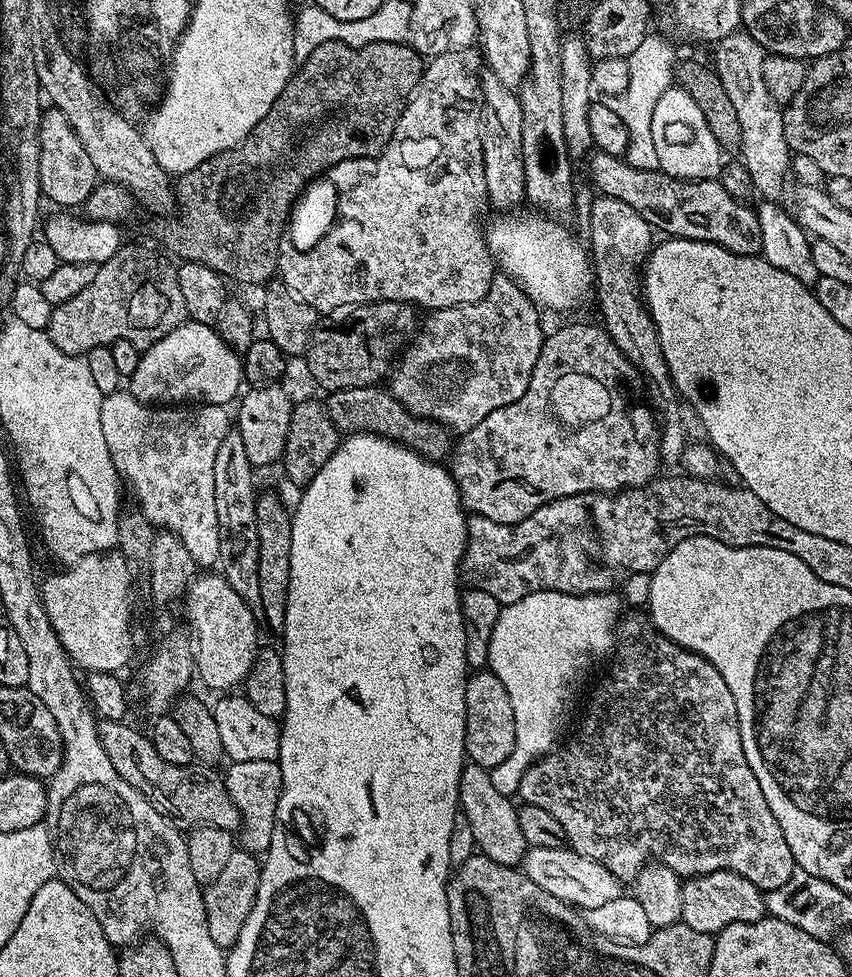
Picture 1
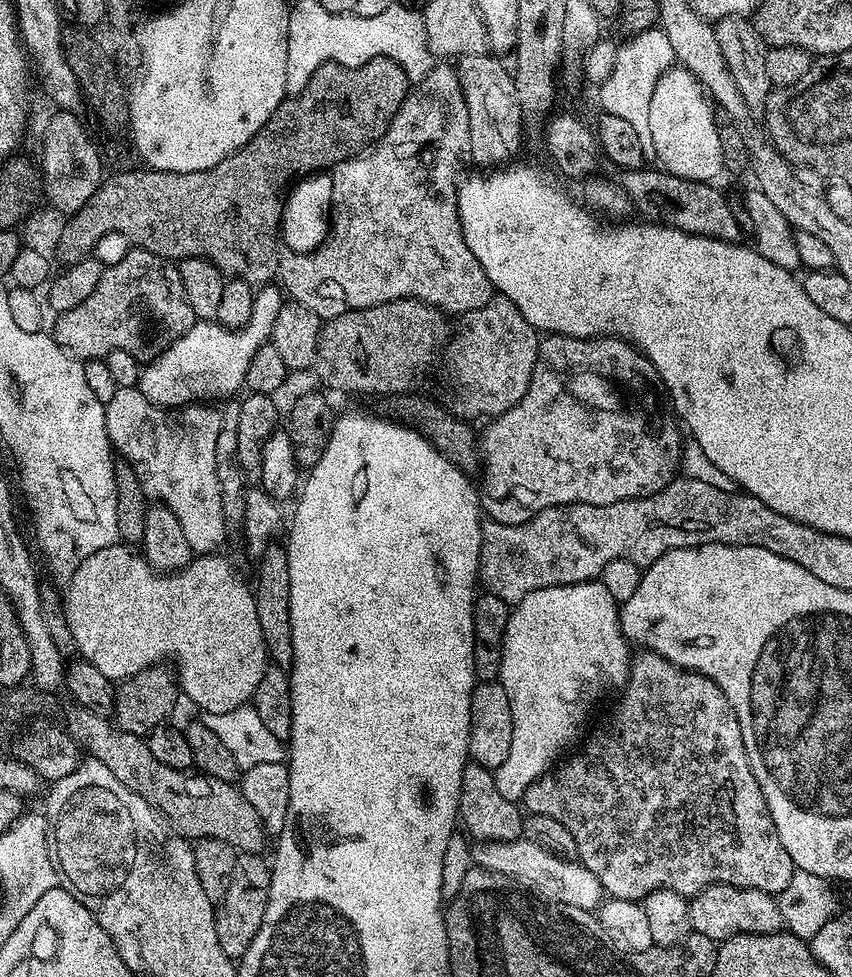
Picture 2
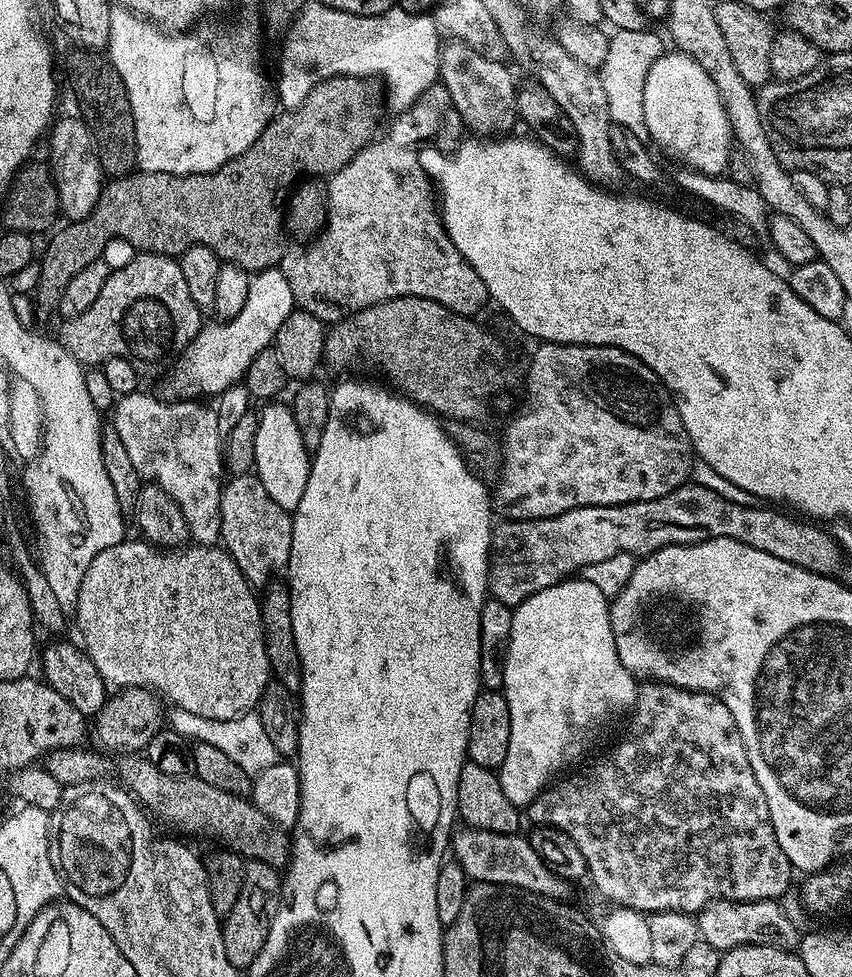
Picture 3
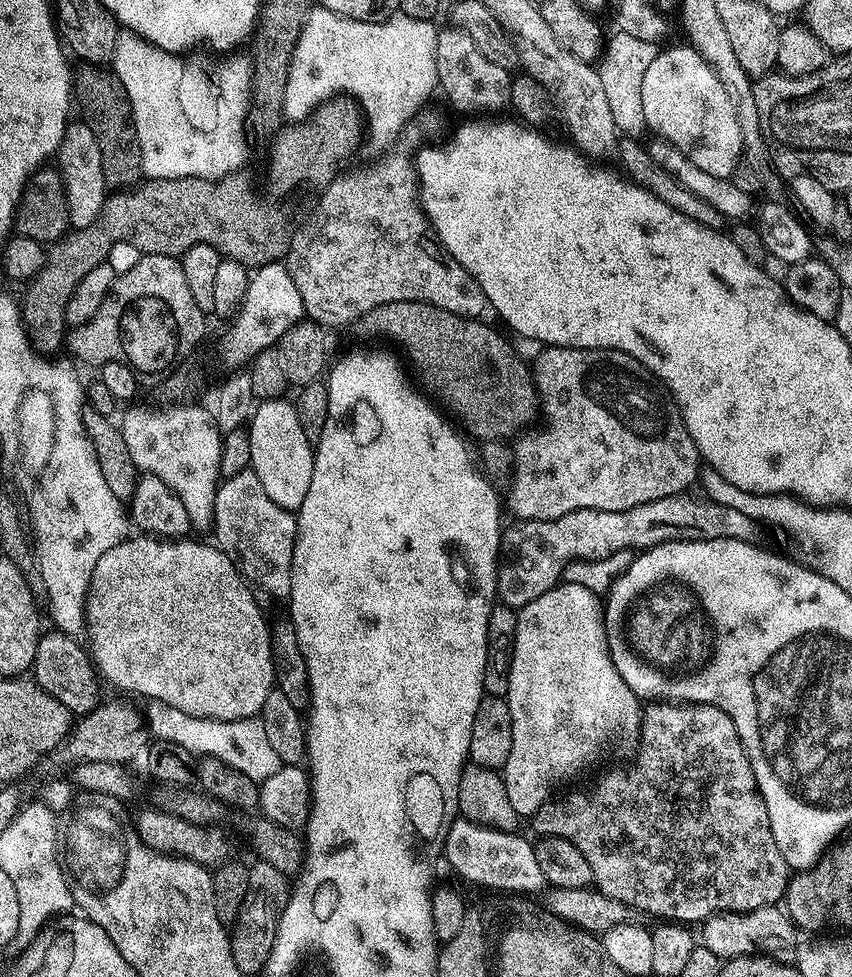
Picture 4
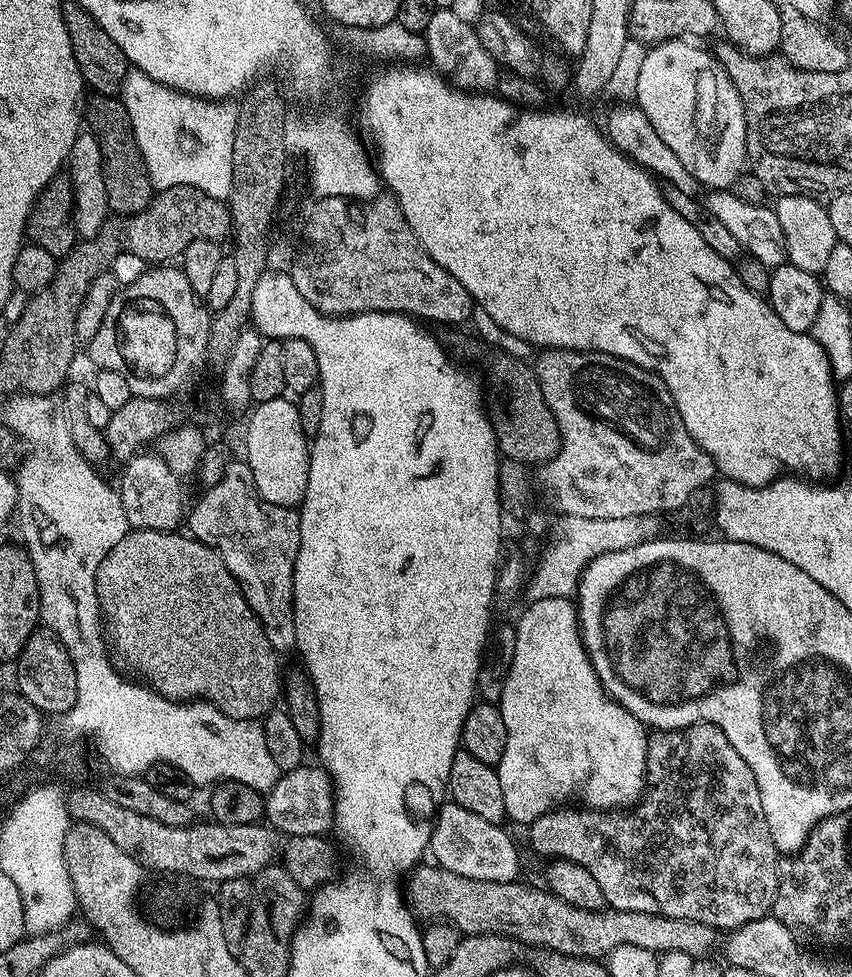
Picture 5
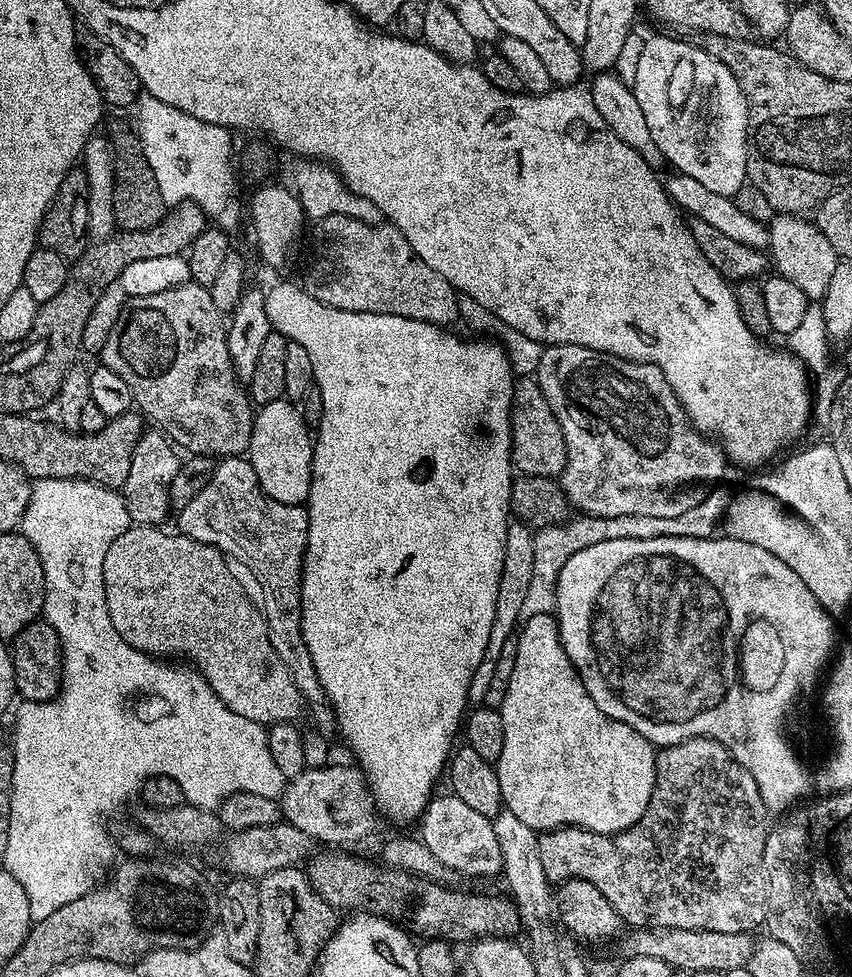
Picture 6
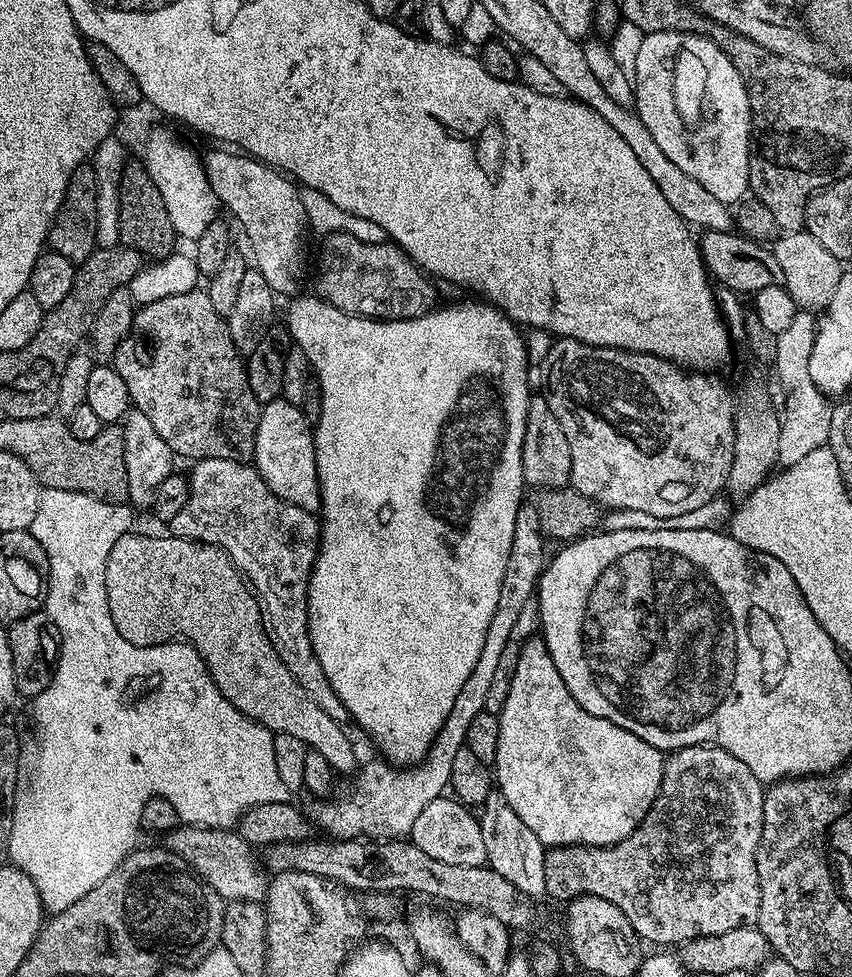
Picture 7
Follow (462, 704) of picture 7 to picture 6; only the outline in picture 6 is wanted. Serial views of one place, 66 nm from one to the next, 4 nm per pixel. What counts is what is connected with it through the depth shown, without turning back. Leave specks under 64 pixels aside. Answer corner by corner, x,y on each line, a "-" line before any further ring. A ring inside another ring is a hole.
512,522
508,525
506,534
506,550
502,558
502,570
498,578
498,594
494,602
494,626
490,626
490,642
474,678
470,682
468,691
469,701
483,701
486,690
490,690
490,678
494,678
496,659
500,656
502,645
506,638
514,635
518,628
518,618
521,613
522,601
525,599
526,590
529,589
530,577
533,575
534,563
534,536
533,529
527,524
-
333,763
327,768
305,768
303,772
287,781
283,796
278,803
283,819
294,825
303,834
308,835
314,842
320,840
324,846
344,846
340,844
356,844
364,840
382,821
381,813
376,807
376,801
372,798
372,789
359,767
343,768
342,765

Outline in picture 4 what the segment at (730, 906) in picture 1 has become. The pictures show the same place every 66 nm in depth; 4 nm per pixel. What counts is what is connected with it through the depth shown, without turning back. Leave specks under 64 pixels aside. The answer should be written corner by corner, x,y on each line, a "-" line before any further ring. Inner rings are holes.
783,907
759,908
749,912
723,912
703,921
703,947
720,957
721,961
733,960
739,956
784,958
798,943
798,929

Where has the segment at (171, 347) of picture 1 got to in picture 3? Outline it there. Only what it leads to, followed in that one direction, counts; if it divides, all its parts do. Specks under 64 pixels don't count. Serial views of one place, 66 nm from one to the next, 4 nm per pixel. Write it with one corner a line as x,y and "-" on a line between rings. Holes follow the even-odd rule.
279,267
255,273
250,279
250,294
246,294
242,314
232,320
205,323
198,335
175,357
176,365
168,376
168,388
173,397
185,400
208,398
204,396
215,398
231,384
243,381
250,362
275,341
282,322
286,322
296,307
290,282
286,282

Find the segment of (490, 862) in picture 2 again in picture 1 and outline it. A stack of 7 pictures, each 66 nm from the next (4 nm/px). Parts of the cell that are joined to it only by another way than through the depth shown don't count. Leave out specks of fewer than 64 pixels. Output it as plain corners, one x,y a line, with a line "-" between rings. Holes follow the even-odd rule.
567,846
562,848
529,847
522,861
522,871
534,882
538,882
538,886
542,886
546,894
554,894
554,898
580,910
601,908
606,906
606,902
614,902
614,898
622,894
622,882
617,876
610,874
606,866
578,855

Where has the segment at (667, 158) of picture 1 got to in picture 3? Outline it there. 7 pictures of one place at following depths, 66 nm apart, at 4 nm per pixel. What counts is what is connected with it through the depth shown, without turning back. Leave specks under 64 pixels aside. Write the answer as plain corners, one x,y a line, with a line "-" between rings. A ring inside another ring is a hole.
679,50
665,51
658,57
646,76
642,111
653,145
677,156
684,163
681,165
693,172
715,177
727,173
728,162
734,156
732,127
718,88
694,58

